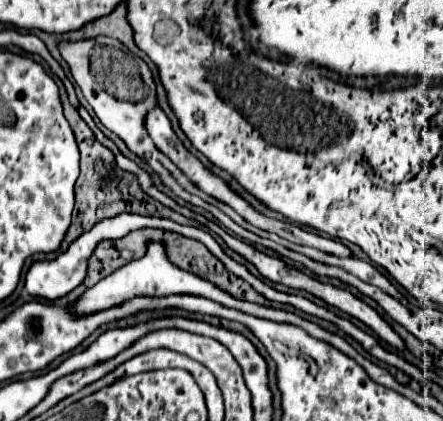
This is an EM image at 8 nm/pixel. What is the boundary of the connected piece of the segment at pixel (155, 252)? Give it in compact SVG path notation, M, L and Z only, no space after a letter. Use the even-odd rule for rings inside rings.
M152 244L152 246L148 248L148 254L146 254L144 258L134 260L134 262L130 262L128 266L122 266L120 270L112 272L108 278L100 280L96 286L88 288L88 290L76 300L76 304L72 304L70 312L80 318L80 316L88 316L88 314L94 314L94 312L108 310L108 308L112 308L112 306L120 306L120 304L124 304L128 298L136 298L136 296L160 298L160 296L172 296L172 294L192 294L192 296L212 298L214 302L220 302L222 306L228 306L228 308L236 308L236 310L240 310L240 312L244 312L244 314L252 314L252 316L258 316L258 318L268 318L268 320L272 320L272 322L296 324L296 326L300 326L304 332L308 332L312 338L318 338L318 340L322 340L322 342L326 342L326 344L332 344L332 346L336 346L342 354L346 354L346 356L350 356L352 360L356 360L356 362L370 374L370 378L372 378L374 382L378 382L378 384L382 384L382 386L386 386L386 388L390 388L390 390L395 390L406 398L410 398L410 400L412 400L412 398L420 398L420 394L416 394L416 392L410 390L408 386L398 384L384 368L380 368L380 366L372 364L370 360L366 360L364 356L360 356L344 338L322 330L318 324L314 324L314 322L310 322L310 320L304 320L304 318L300 318L300 316L296 316L296 314L292 314L292 312L284 312L284 310L276 310L276 308L264 308L264 306L252 304L252 302L236 300L236 298L232 298L228 292L216 288L212 282L208 282L208 280L204 280L204 278L200 278L200 276L196 276L196 274L190 274L190 272L184 272L184 270L176 268L176 266L170 264L170 260L166 258L162 244Z

